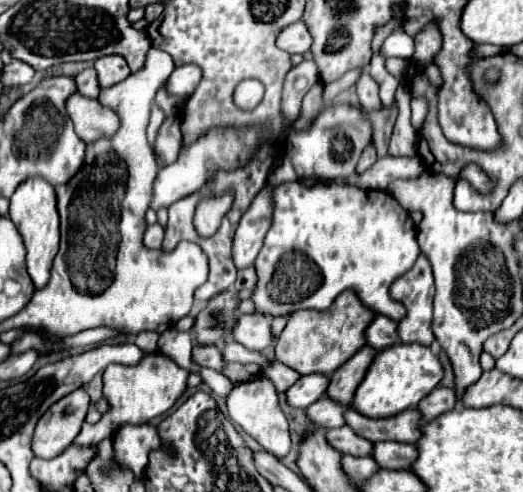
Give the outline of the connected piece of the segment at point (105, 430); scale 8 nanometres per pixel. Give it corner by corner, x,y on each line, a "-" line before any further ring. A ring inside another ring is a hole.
146,354
136,366
124,366
124,364
110,364
104,370
104,398
110,404
110,410
102,414
100,422
89,427
84,422
80,433
74,439
74,444
84,446
86,444
98,444
102,438
108,438
114,434
114,430
122,424
144,424
166,410
170,410
176,400
186,390
186,380
190,376
190,370
180,368
172,358
166,354

